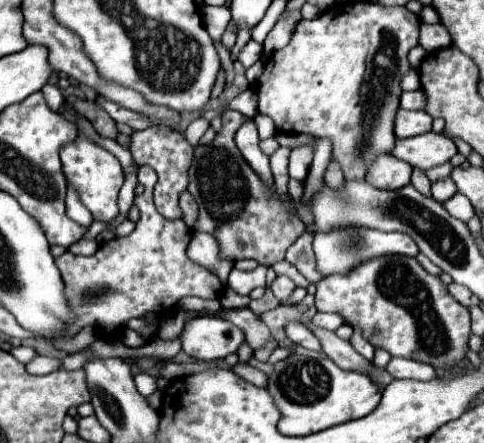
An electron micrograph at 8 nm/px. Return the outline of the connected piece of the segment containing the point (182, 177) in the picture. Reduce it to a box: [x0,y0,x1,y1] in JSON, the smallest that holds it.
[130,127,192,219]

